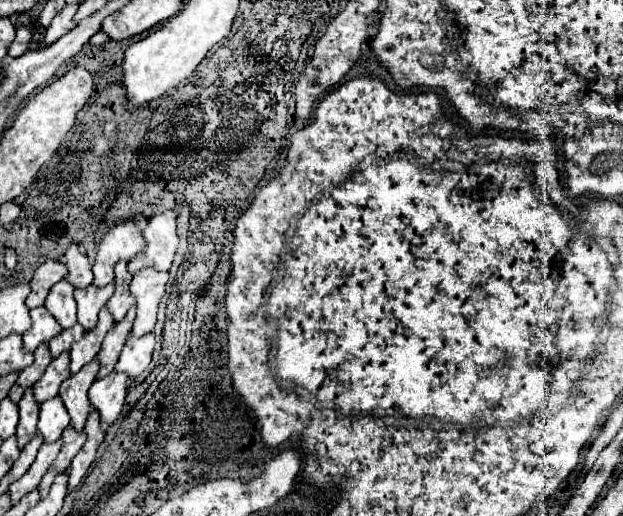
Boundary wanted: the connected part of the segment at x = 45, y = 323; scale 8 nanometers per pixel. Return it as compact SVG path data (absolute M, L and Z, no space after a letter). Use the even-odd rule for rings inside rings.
M38 307L38 309L30 309L30 317L32 317L32 327L30 331L26 331L22 335L24 339L24 349L26 351L34 351L38 347L38 343L46 343L52 337L56 337L62 327L60 323L46 311L46 307Z

